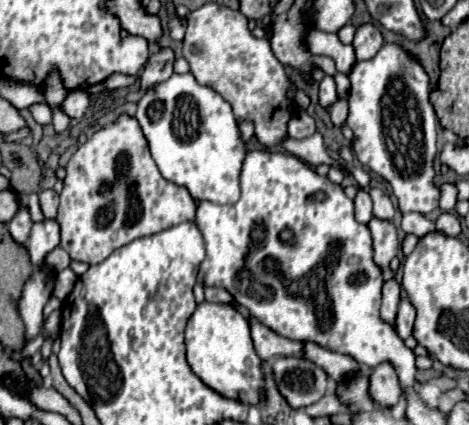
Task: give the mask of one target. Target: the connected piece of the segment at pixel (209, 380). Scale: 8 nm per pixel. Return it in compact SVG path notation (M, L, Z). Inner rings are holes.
M212 302L198 304L186 326L186 356L192 372L218 394L252 406L262 396L260 358L250 338L250 326L236 308Z

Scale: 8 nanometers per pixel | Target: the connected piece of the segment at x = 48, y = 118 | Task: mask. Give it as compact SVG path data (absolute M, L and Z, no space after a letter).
M36 102L36 104L32 104L28 110L32 112L32 116L34 116L36 122L40 122L40 124L50 124L50 122L52 122L52 114L50 114L48 104Z

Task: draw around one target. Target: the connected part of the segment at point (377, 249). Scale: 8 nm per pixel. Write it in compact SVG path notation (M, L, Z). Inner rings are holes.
M372 218L368 224L370 236L372 236L372 258L380 268L388 268L390 260L398 252L398 234L396 228L380 218Z

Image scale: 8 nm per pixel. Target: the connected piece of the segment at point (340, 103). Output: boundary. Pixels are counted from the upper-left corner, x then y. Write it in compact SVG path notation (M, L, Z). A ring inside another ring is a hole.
M336 100L336 104L332 104L332 106L328 108L328 114L330 114L334 126L342 126L342 122L344 122L346 116L348 116L348 102L346 102L346 100Z

